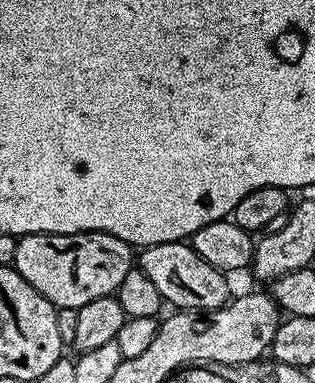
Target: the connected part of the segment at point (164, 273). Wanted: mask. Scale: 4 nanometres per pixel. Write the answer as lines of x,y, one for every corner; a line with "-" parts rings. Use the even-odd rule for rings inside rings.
173,241
159,245
147,245
137,254
137,268
142,270
148,279
160,291
163,302
175,310
183,309
219,309
231,300
230,285
227,274
221,273
212,263
204,263
200,255
196,255
193,244

